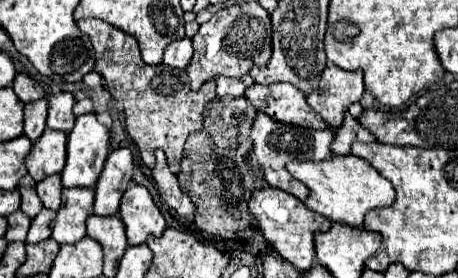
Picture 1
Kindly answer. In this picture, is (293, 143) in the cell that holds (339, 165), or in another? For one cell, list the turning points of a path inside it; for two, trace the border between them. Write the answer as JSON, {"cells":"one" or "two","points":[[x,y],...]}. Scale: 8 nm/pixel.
{"cells":"two","points":[[304,203],[305,199],[309,196],[309,188],[302,184],[302,182],[297,181],[288,172],[287,165],[290,162],[326,161],[335,155]]}

